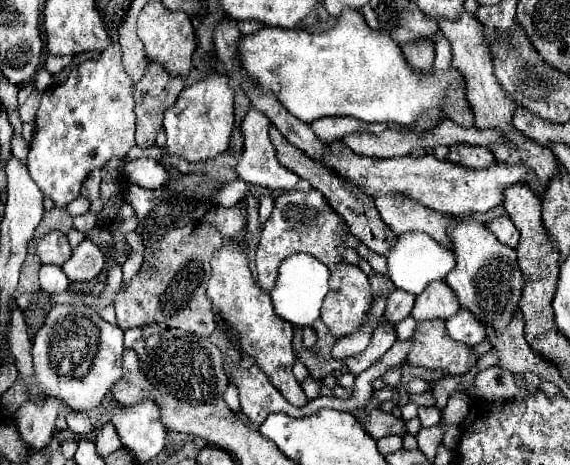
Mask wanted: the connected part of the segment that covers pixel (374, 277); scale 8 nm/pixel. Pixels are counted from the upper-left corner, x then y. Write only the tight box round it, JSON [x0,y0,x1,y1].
[369,273,395,303]

